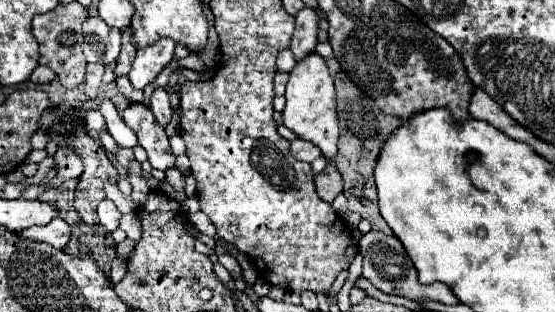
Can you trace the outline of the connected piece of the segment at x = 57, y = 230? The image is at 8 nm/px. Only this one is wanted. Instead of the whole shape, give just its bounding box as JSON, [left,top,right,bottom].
[19,218,71,248]

